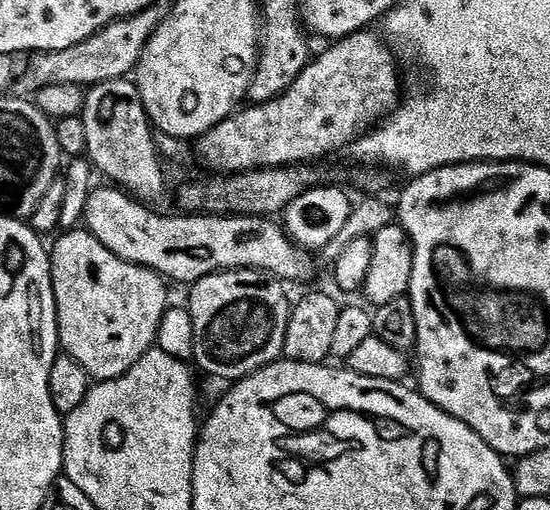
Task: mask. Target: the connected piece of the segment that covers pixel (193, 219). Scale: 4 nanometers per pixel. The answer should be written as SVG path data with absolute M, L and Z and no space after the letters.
M106 186L100 191L99 188L92 190L88 198L86 230L117 257L139 267L148 267L172 284L190 285L218 271L250 270L266 271L268 275L291 284L309 278L317 266L312 252L293 243L274 218L242 213L158 215L147 208L150 206L146 202L132 197L118 186Z

